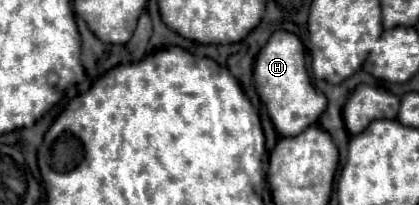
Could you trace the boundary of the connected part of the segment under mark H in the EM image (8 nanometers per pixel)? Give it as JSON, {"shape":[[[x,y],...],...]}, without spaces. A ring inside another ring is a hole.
{"shape":[[[285,30],[271,34],[267,44],[255,58],[253,82],[261,96],[261,102],[267,106],[267,112],[277,128],[279,136],[297,136],[303,128],[315,124],[327,106],[323,92],[317,92],[311,84],[311,78],[305,68],[305,48],[301,40]]]}

